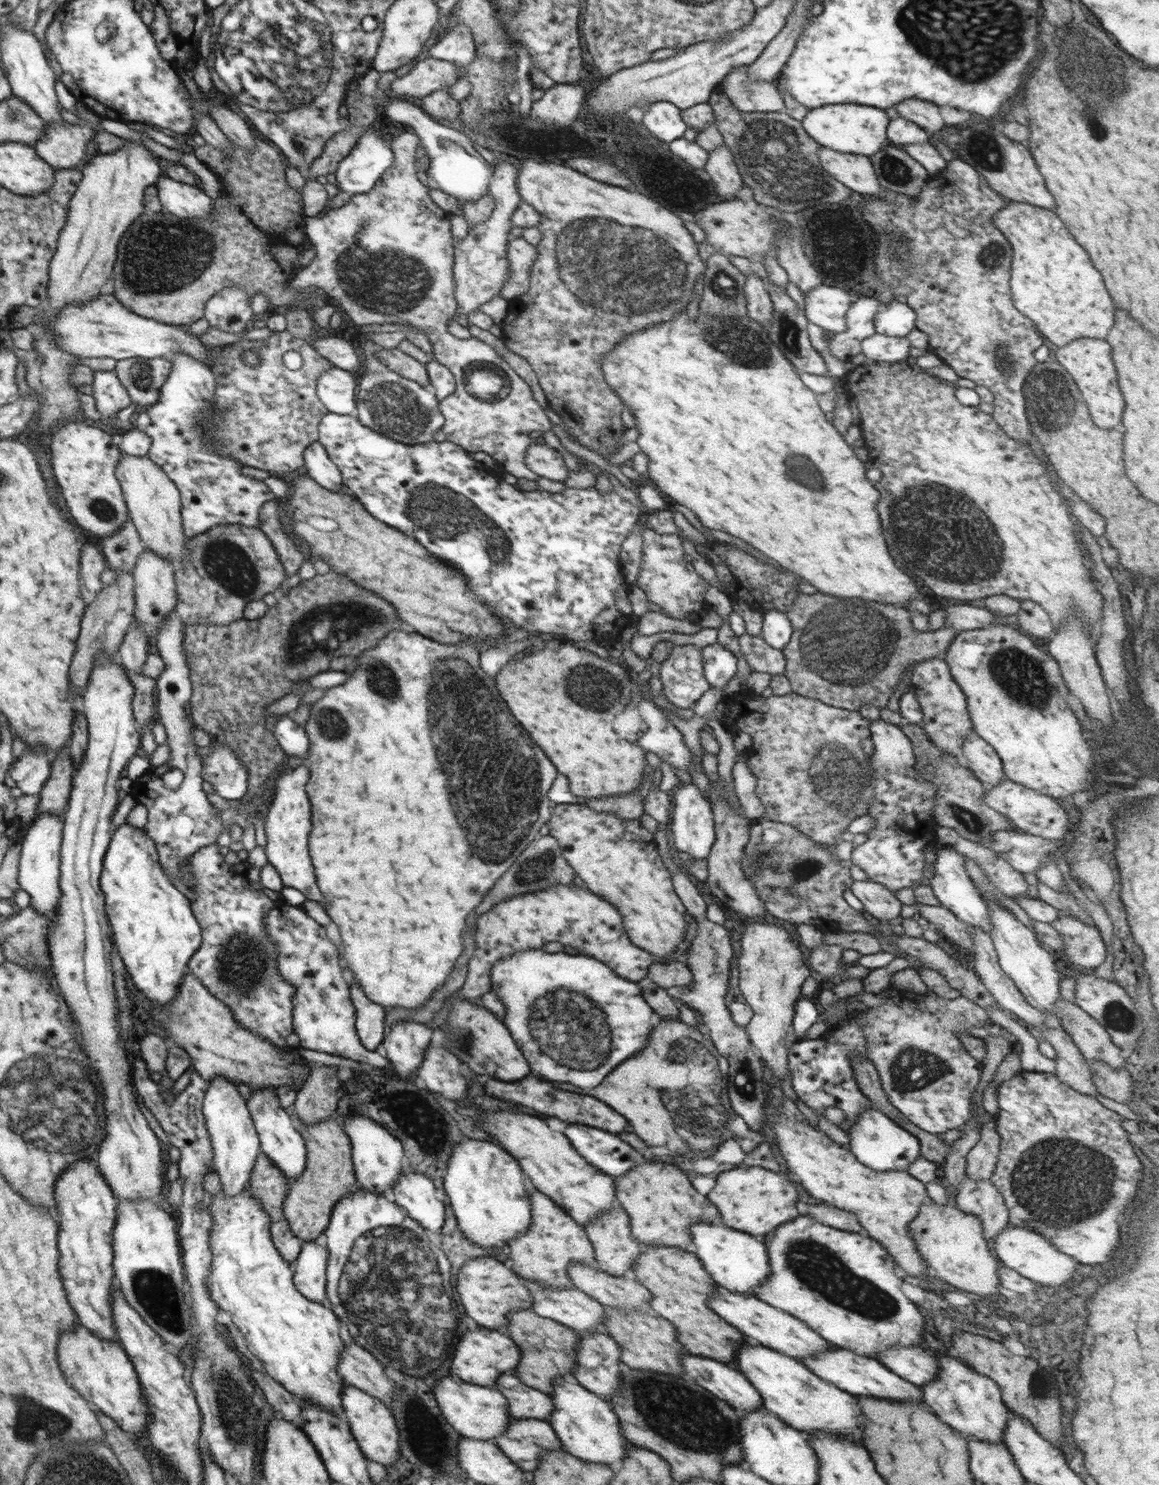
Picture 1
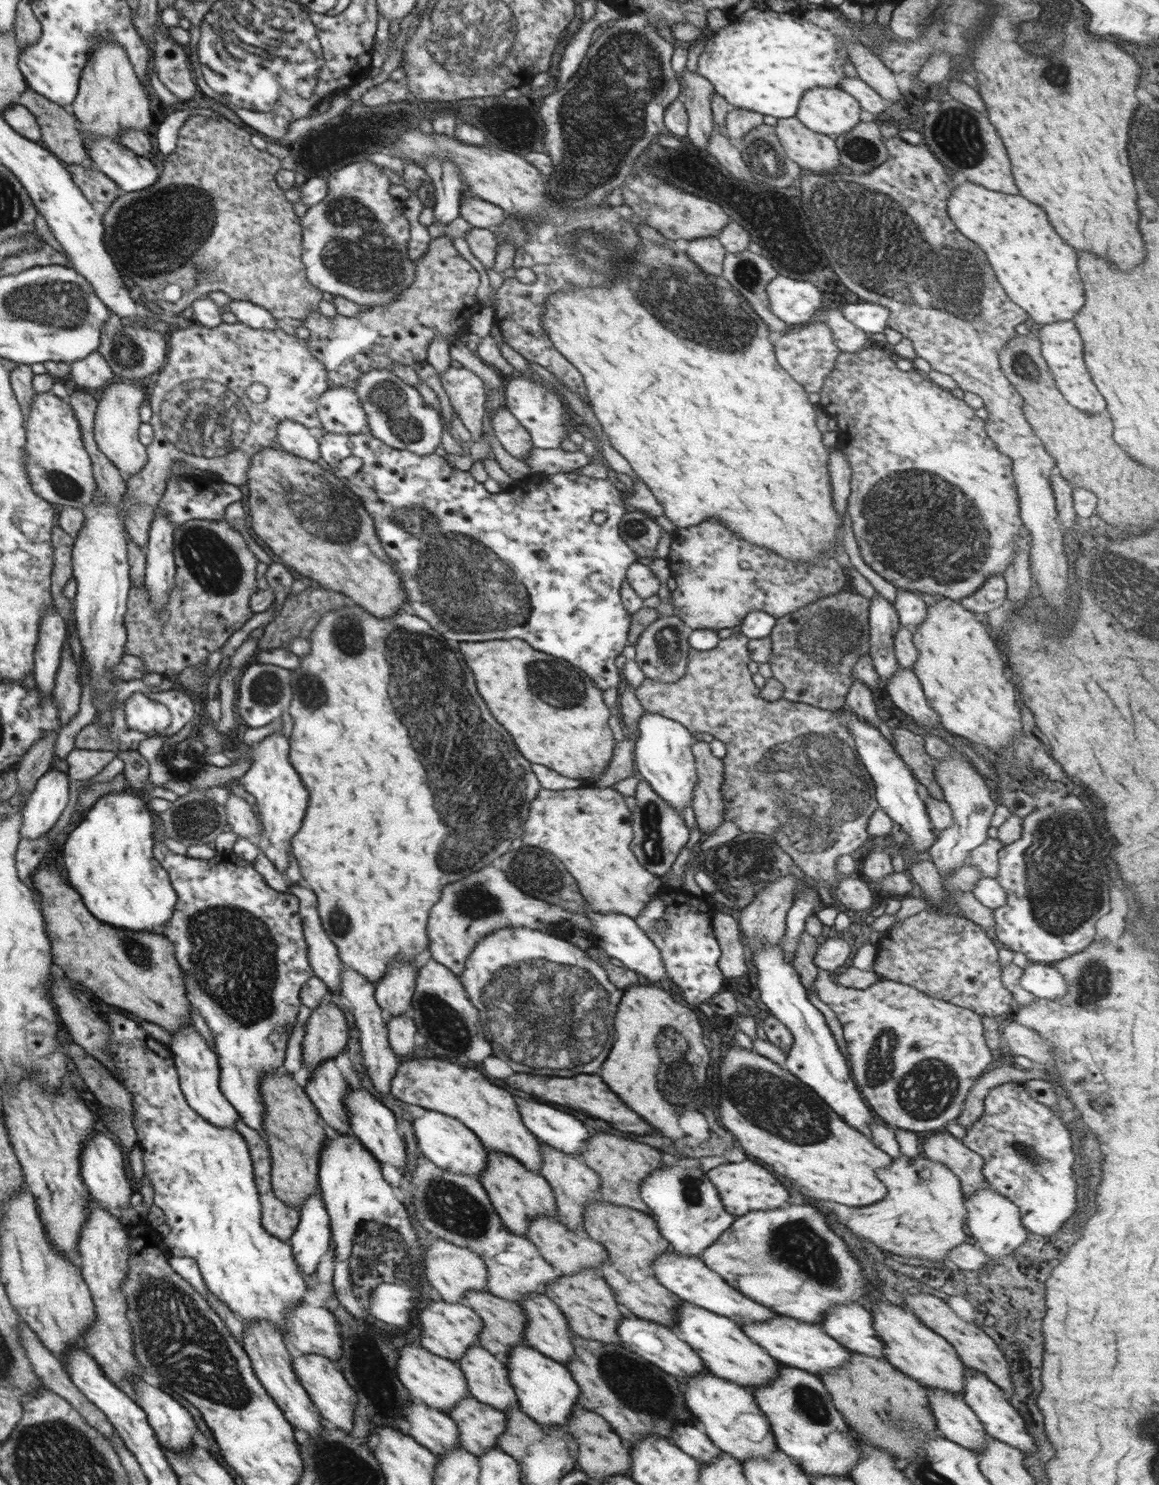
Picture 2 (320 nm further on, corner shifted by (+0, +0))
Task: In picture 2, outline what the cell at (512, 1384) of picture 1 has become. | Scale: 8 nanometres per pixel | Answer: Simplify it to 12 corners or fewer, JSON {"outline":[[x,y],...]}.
{"outline":[[470,1346],[456,1364],[470,1396],[499,1411],[519,1406],[501,1357]]}

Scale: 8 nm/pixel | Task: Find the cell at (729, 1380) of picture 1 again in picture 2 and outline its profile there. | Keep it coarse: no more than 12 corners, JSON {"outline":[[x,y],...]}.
{"outline":[[619,1320],[624,1347],[679,1380],[708,1373],[675,1330]]}

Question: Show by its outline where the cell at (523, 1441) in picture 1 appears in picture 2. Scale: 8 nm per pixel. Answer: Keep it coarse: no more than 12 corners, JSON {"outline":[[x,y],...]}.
{"outline":[[468,1396],[446,1413],[462,1449],[498,1447],[504,1411]]}

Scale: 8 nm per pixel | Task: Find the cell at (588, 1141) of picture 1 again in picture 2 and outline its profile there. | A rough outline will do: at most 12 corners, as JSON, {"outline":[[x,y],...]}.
{"outline":[[517,1097],[522,1124],[540,1142],[581,1158],[582,1121]]}

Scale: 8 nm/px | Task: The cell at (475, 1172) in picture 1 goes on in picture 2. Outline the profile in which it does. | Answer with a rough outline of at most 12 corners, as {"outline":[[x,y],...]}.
{"outline":[[436,1110],[412,1119],[418,1151],[439,1169],[479,1180],[487,1149]]}

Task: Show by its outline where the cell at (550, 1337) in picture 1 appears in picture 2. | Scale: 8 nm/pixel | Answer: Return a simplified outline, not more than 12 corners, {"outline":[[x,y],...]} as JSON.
{"outline":[[487,1291],[465,1292],[482,1319],[480,1345],[504,1358],[528,1346],[525,1310]]}

